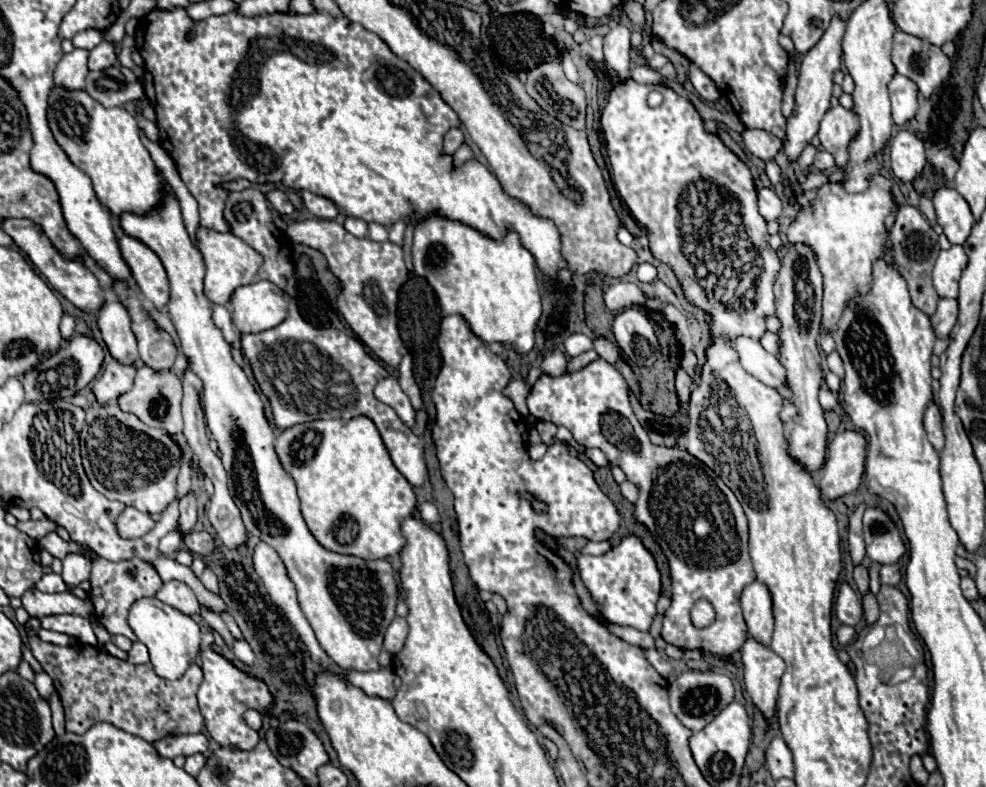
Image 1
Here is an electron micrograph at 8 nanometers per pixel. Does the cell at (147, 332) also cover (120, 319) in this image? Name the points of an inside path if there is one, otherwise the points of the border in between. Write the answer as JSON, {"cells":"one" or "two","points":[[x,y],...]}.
{"cells":"two","points":[[112,295],[117,297],[130,313],[139,357]]}

